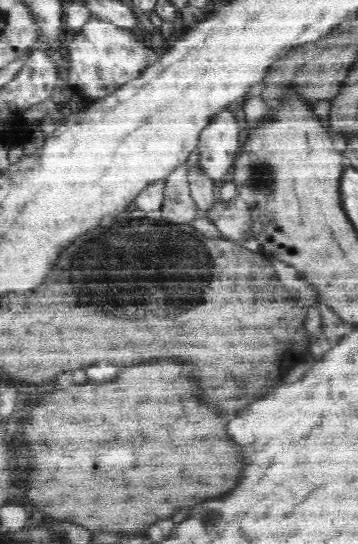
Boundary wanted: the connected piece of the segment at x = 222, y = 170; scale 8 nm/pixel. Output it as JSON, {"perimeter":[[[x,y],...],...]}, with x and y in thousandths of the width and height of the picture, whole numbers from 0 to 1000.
{"perimeter":[[[626,195],[598,215],[587,215],[581,230],[559,244],[556,290],[575,316],[592,324],[609,342],[612,336],[637,325],[637,311],[654,300],[654,285],[670,263],[665,256],[665,226],[654,206]]]}

